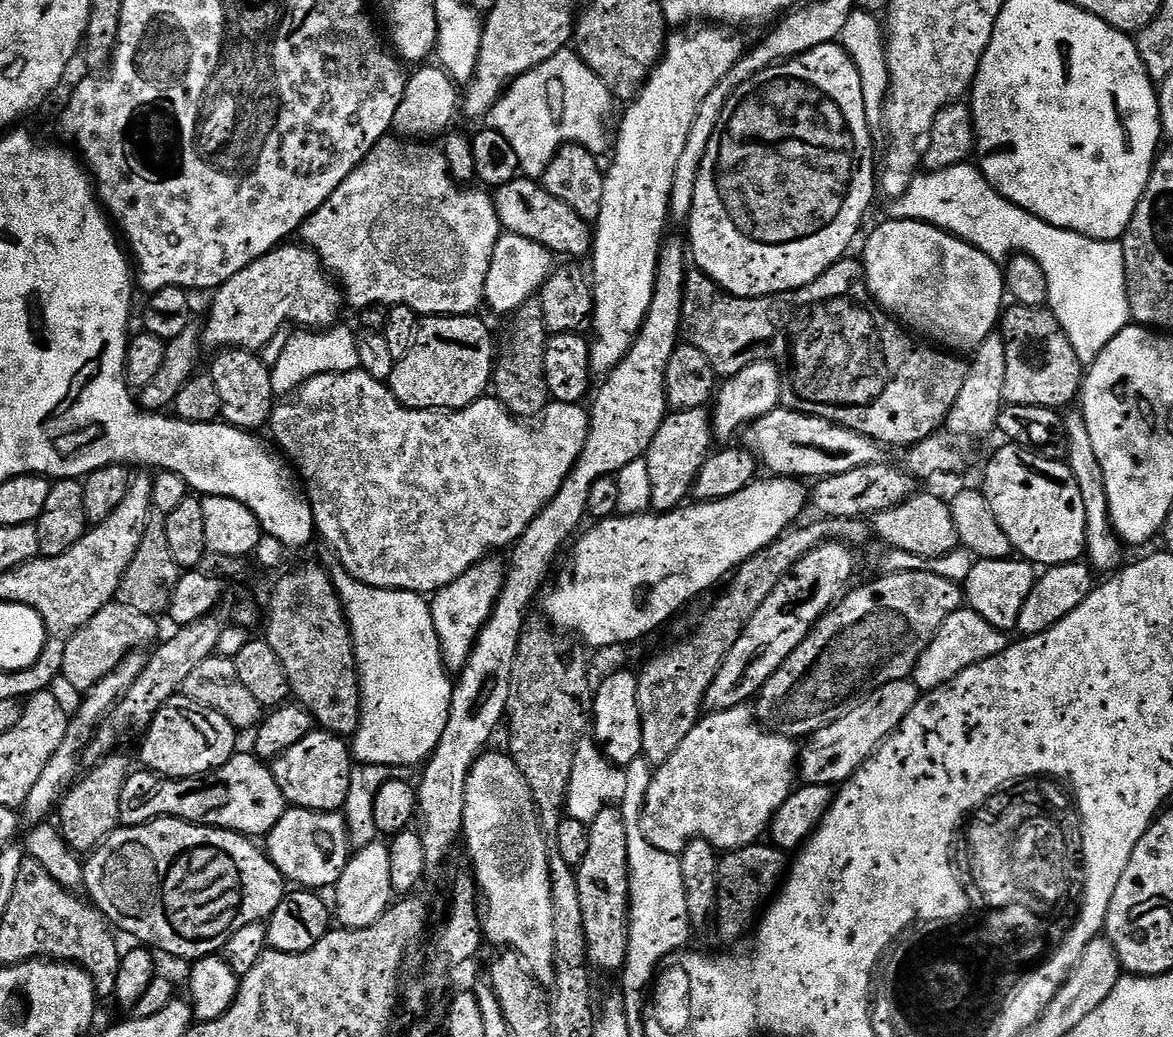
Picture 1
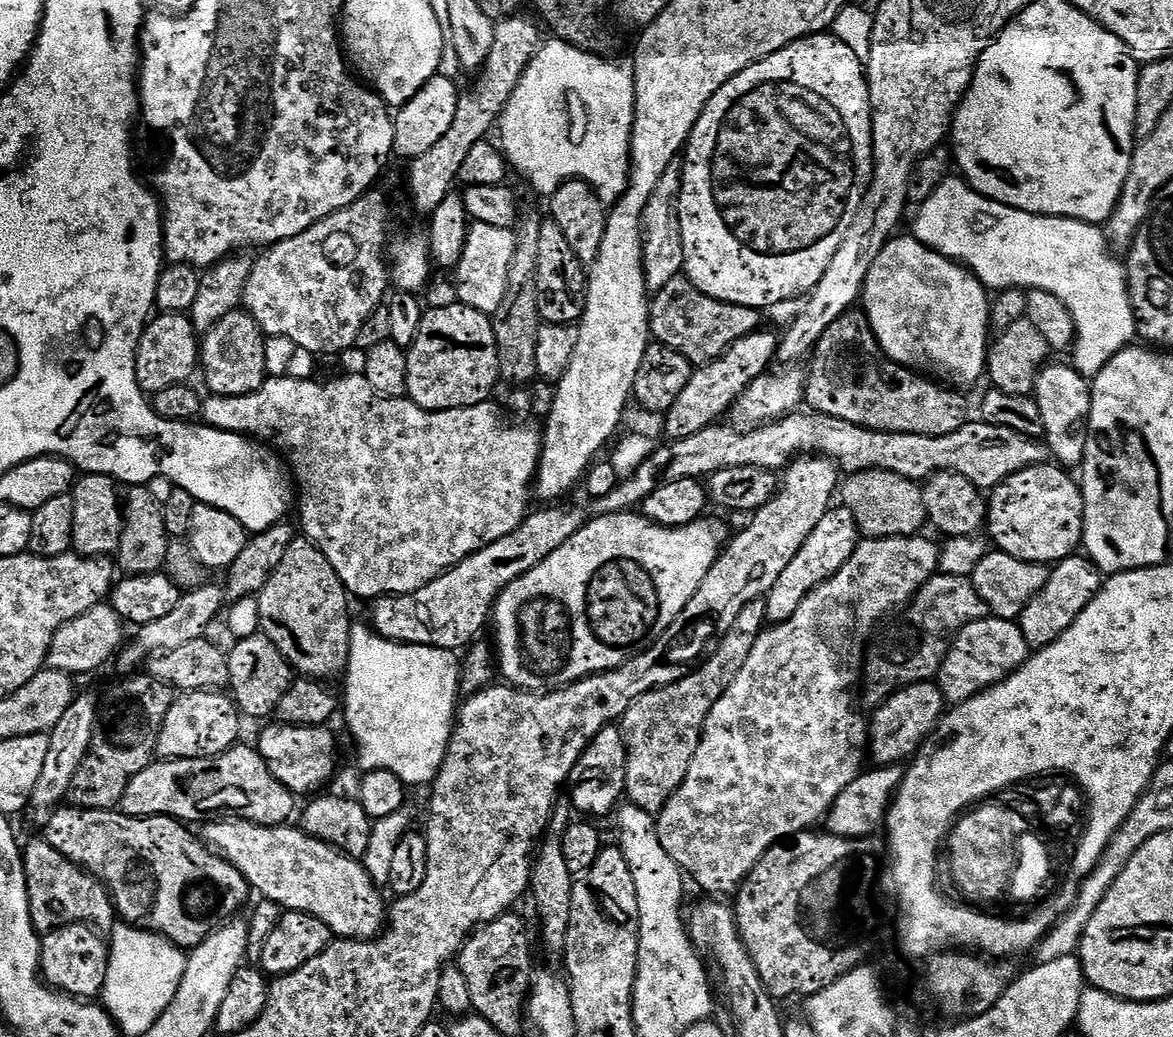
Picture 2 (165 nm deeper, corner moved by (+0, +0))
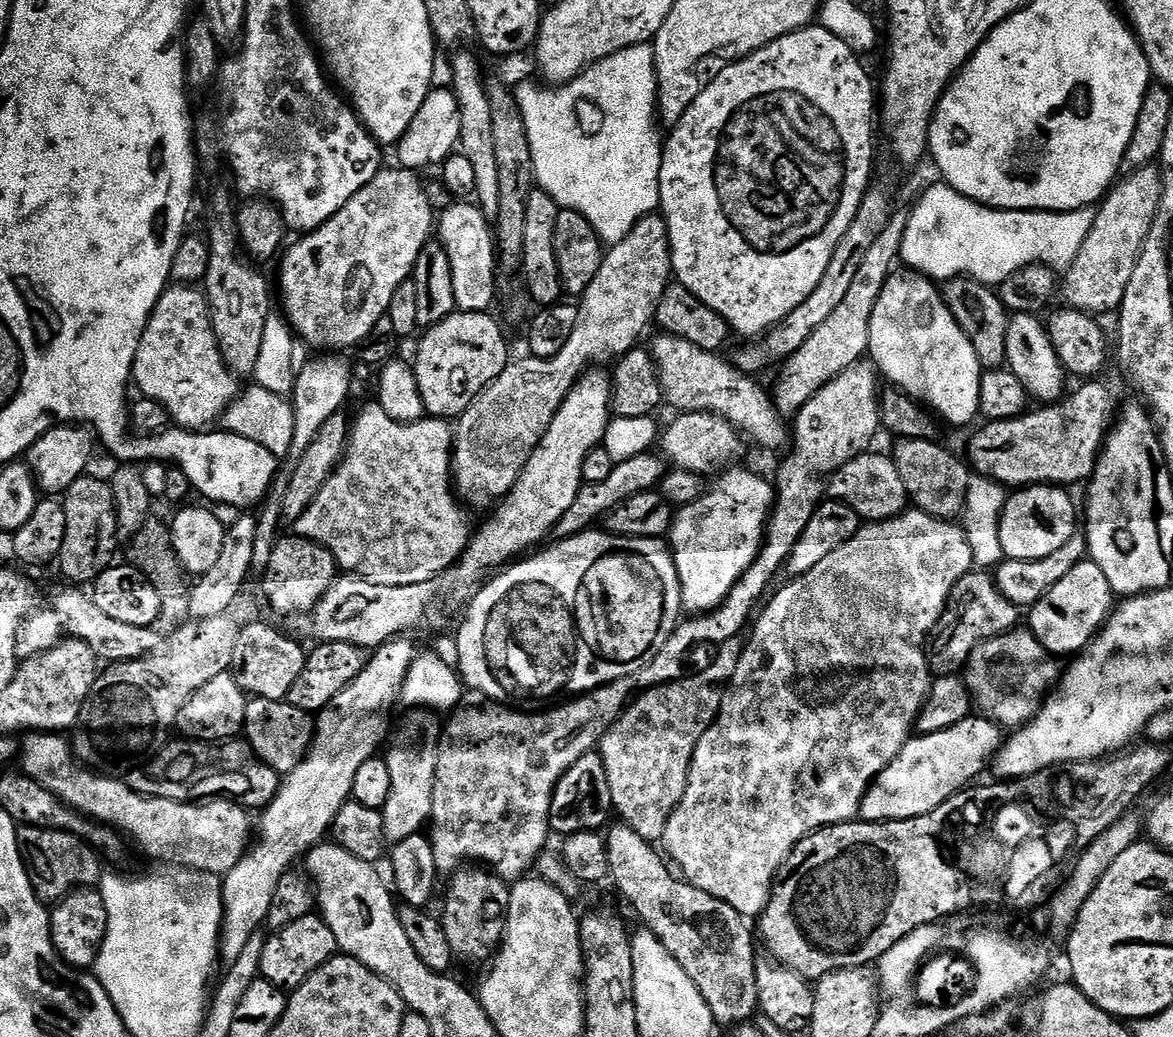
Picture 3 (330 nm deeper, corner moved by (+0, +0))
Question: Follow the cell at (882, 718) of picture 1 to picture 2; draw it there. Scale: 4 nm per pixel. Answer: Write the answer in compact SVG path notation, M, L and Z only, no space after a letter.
M922 680L918 684L906 684L891 693L877 708L880 709L877 710L876 718L875 720L873 718L870 724L870 756L871 759L872 756L876 759L877 765L896 766L901 763L899 760L911 761L929 743L927 740L930 740L936 729L940 727L940 722L946 715L946 699L939 683Z

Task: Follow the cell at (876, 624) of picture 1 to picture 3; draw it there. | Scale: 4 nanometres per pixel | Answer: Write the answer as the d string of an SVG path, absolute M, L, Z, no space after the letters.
M984 570L967 572L960 579L958 586L954 586L954 590L950 594L948 608L960 609L957 610L956 616L949 615L939 625L938 631L931 637L930 647L926 652L929 668L940 676L951 676L959 673L967 664L970 654L982 642L1013 631L1019 625L1016 623L1019 620L1021 623L1022 620L1021 609L1015 608L1005 598L998 590L995 579Z

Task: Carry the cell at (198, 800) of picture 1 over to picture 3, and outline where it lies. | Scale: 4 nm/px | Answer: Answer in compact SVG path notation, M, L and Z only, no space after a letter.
M180 738L175 742L169 742L157 754L153 760L149 760L142 768L135 768L127 773L126 783L138 794L153 796L154 798L166 798L181 802L204 802L209 798L223 798L231 800L233 804L240 805L245 810L263 810L268 803L276 797L276 791L282 783L281 773L275 772L268 764L260 761L259 756L243 739L233 738L227 742L189 742Z

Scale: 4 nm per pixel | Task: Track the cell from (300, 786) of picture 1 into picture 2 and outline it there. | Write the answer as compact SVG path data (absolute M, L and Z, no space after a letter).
M272 722L260 736L258 751L270 774L297 797L308 798L319 793L323 789L320 787L330 783L336 772L336 740L330 729L328 726L296 728L293 724Z

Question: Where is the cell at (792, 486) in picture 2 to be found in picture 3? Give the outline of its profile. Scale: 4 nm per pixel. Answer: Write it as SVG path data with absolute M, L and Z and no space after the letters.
M871 359L859 360L854 366L842 370L806 406L802 406L794 417L794 427L790 432L790 449L792 453L780 464L774 479L774 503L768 518L768 526L764 530L764 542L760 545L760 553L754 558L753 564L768 564L768 568L783 569L788 562L788 555L794 550L798 538L802 538L802 530L806 530L806 522L814 514L814 510L825 499L826 478L830 478L846 462L858 458L863 452L873 447L872 439L876 431L881 431L880 423L880 397L881 393L876 392L876 380L878 381L878 369Z

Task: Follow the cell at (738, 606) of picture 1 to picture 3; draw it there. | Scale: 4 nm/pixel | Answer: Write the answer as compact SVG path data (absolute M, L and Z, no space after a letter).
M732 639L716 649L708 663L696 672L700 672L697 676L688 674L672 684L658 685L656 688L641 691L616 719L614 726L610 726L608 733L601 738L598 751L602 766L606 770L606 782L610 782L610 798L615 815L620 815L617 817L630 825L643 840L663 841L666 822L670 814L674 814L686 790L694 750L702 734L710 730L720 712L724 694L728 691L728 683L734 678L734 670L738 670L741 651L741 641Z

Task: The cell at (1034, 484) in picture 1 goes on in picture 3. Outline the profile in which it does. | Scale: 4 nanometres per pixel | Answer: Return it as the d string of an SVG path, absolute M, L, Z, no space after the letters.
M1034 484L1013 491L1002 510L1000 545L1010 560L1041 560L1073 543L1076 504L1065 489L1051 484Z

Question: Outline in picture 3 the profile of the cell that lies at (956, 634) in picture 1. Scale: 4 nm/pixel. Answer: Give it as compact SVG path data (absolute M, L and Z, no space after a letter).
M1013 630L982 642L970 654L962 669L964 685L972 695L975 711L1004 730L1029 724L1058 680L1057 661L1046 651L1031 630Z

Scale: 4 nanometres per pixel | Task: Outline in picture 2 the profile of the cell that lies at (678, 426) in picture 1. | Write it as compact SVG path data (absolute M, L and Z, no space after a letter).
M767 330L752 332L731 344L714 362L699 365L693 371L690 382L686 382L682 394L678 394L674 406L670 406L670 410L663 413L665 437L668 440L690 438L690 434L698 434L698 430L723 421L736 405L736 400L748 389L750 382L771 369L768 367L776 360L777 347L777 333Z

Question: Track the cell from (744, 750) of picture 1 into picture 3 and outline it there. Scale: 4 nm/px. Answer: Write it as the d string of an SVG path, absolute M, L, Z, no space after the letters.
M905 510L902 515L895 516L892 520L865 523L858 530L858 534L850 538L850 542L838 546L834 554L822 558L822 562L818 562L814 570L789 579L785 588L777 590L776 597L765 606L760 617L755 617L751 625L752 641L743 645L738 670L734 670L734 678L728 683L720 712L710 730L702 734L694 750L686 790L674 814L670 814L666 822L662 848L665 848L663 851L667 859L675 865L683 879L698 886L698 890L706 890L706 894L726 902L731 908L738 910L740 916L759 917L768 904L776 876L794 846L798 846L802 838L817 832L819 828L829 828L831 824L847 824L859 817L860 803L868 793L869 784L873 784L876 776L882 774L882 770L886 770L886 766L890 766L894 758L898 758L902 746L906 746L906 742L914 735L916 719L920 716L922 706L928 701L928 691L932 689L934 679L934 673L928 666L926 638L931 637L945 619L948 599L954 586L958 586L960 579L967 572L973 571L973 568L970 542L959 523L937 520L935 516L919 510Z

